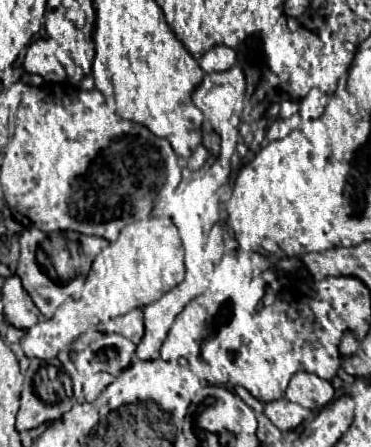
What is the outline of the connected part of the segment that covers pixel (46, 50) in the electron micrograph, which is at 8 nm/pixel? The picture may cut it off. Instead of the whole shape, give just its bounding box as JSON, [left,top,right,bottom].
[24,39,66,81]

